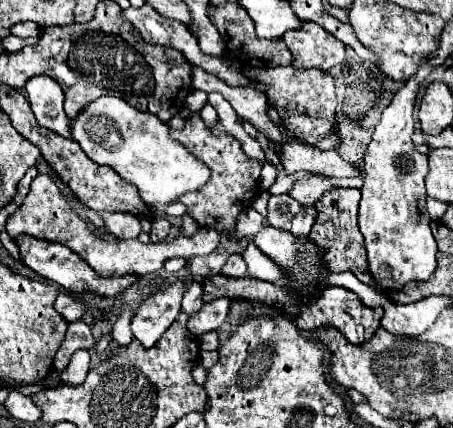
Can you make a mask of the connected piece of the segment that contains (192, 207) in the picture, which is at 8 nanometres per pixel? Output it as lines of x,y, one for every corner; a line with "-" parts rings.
193,114
187,122
185,128
179,132
171,132
171,138
177,140
179,144
183,144
195,158
199,158
203,164
207,164
207,168
211,170
211,178
207,180
205,188
197,188
195,192
187,192
183,196
179,196
179,202
187,206
187,214
203,228
215,228
215,232
219,232
221,242
219,248
215,248
215,252
207,254
207,256
193,256
187,262
187,270
191,276
207,280
211,276
221,274
221,268
225,264
225,260
231,254
243,254
247,244
253,240
253,236
249,238
237,238
235,236
235,226
237,226
237,218
243,210
247,210
257,192
259,192
259,174
261,174
261,164
257,160
251,160
243,154
241,144
229,136
223,126
217,122
213,128
205,126
205,122
201,120
199,114

